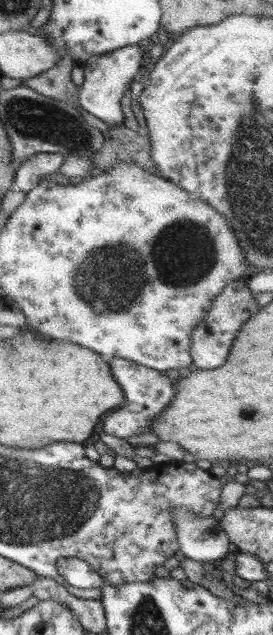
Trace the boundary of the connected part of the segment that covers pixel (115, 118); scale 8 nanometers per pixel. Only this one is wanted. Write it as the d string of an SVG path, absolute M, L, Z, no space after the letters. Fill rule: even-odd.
M137 44L126 45L101 55L92 55L83 62L83 82L78 89L78 103L81 109L97 117L99 121L110 125L122 125L121 97L128 89L128 82L133 81L133 75L139 69L143 50Z

